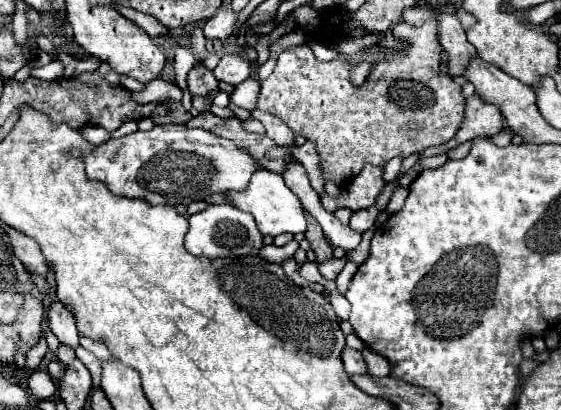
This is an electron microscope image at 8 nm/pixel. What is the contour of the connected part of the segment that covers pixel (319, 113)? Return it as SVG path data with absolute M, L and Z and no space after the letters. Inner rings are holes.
M430 18L424 26L400 24L396 26L394 36L408 40L410 46L406 50L392 50L394 58L378 62L362 86L352 86L348 64L338 60L328 64L318 62L308 44L284 50L270 78L262 82L258 110L278 116L294 136L304 136L314 142L324 182L332 180L338 186L344 186L358 176L366 164L384 166L390 158L406 158L410 154L420 154L430 146L442 146L454 138L464 120L462 88L448 74L440 72L442 44L438 42L436 20Z

